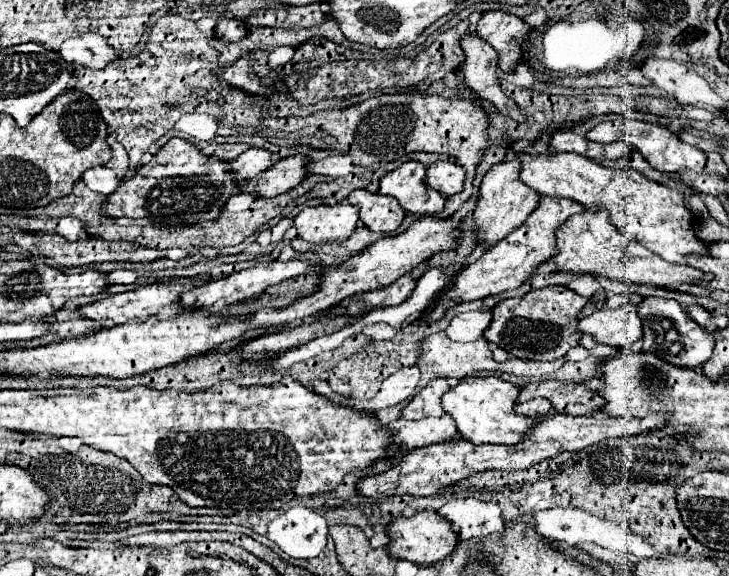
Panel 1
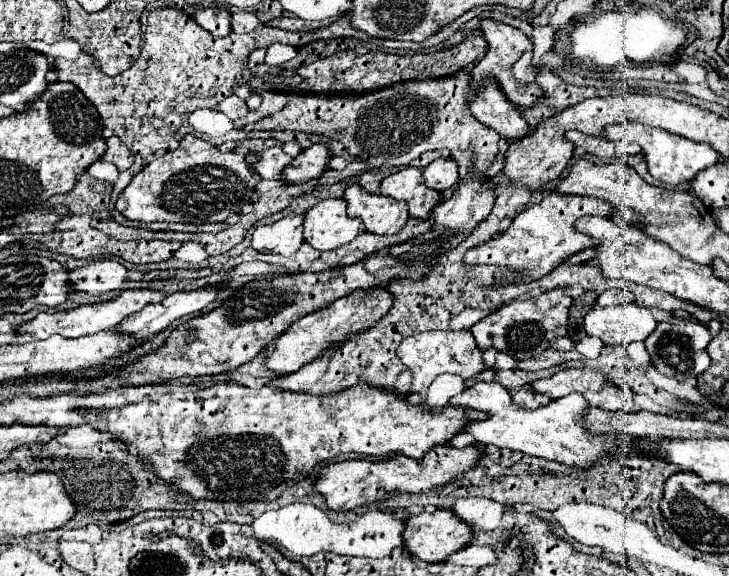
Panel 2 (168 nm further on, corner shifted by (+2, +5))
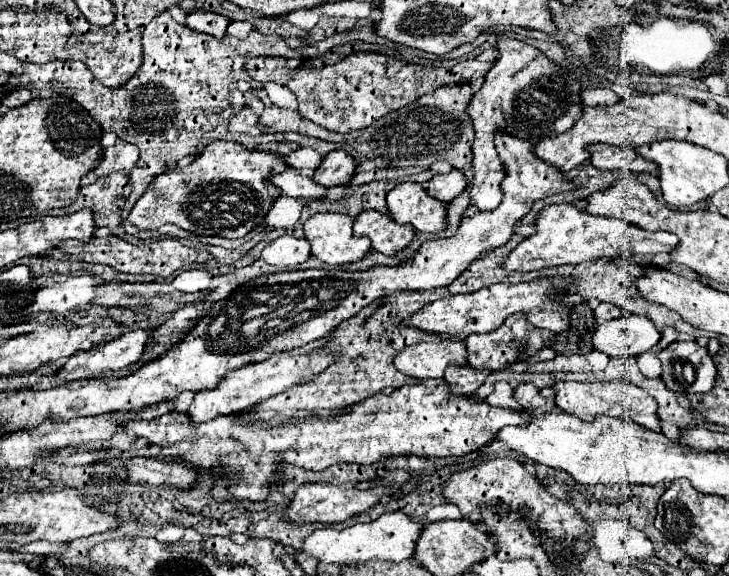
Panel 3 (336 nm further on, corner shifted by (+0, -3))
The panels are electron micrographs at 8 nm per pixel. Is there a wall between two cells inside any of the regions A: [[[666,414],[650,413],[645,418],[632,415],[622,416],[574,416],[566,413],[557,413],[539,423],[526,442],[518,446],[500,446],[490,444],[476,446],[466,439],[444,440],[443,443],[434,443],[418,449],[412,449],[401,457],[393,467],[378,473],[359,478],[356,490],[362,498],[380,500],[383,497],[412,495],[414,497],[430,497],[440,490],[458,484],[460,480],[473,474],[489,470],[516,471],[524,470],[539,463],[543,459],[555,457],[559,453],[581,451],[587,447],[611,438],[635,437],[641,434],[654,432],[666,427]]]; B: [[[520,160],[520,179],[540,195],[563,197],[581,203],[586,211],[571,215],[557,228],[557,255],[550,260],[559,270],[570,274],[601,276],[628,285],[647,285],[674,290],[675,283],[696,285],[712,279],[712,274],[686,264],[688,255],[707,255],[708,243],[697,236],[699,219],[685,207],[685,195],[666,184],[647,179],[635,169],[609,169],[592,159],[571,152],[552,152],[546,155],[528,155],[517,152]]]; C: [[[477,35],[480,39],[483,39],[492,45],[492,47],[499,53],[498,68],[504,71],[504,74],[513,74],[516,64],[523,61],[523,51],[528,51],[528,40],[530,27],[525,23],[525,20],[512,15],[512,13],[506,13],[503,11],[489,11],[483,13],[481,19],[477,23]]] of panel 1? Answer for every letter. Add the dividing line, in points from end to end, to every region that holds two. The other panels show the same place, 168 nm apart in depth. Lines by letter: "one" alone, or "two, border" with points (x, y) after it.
A: one
B: two, border (586, 208), (604, 210), (610, 222), (629, 239), (641, 242), (669, 262), (686, 264)
C: one

